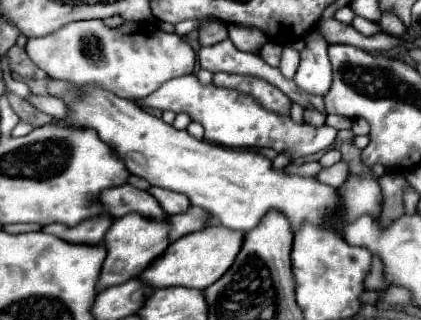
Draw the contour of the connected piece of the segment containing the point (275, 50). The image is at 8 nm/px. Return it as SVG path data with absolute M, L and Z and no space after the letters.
M268 41L262 49L260 49L260 57L273 67L278 67L280 63L280 55L282 55L282 47L276 41Z

